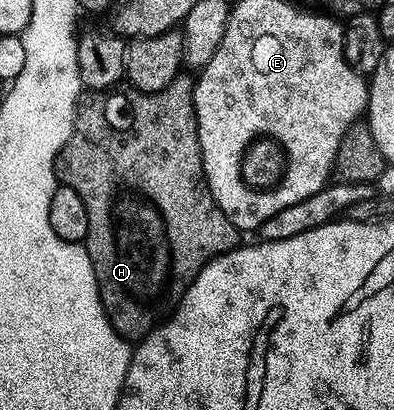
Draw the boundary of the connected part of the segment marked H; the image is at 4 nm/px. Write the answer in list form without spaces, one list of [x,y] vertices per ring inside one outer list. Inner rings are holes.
[[[178,76],[173,79],[171,84],[167,84],[167,88],[163,88],[159,92],[142,94],[139,90],[130,89],[126,98],[116,98],[116,93],[113,92],[106,94],[101,92],[86,93],[77,104],[73,119],[73,134],[61,149],[60,154],[57,155],[55,169],[58,179],[64,185],[75,188],[75,192],[79,192],[79,200],[83,200],[83,208],[87,208],[89,223],[87,224],[87,236],[83,245],[93,265],[101,303],[105,305],[105,315],[109,317],[109,323],[126,340],[146,338],[153,329],[161,325],[173,313],[177,303],[185,295],[185,291],[197,278],[198,272],[218,254],[235,250],[239,245],[239,239],[237,239],[239,232],[235,228],[235,224],[231,224],[231,220],[227,220],[225,213],[217,206],[205,179],[201,145],[197,135],[197,117],[193,111],[193,83],[192,77]]]

